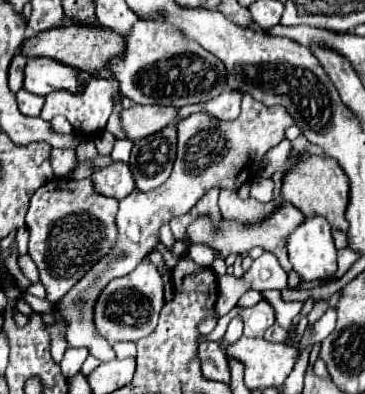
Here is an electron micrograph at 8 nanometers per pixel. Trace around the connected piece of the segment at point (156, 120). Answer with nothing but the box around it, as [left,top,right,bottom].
[120,105,178,141]

